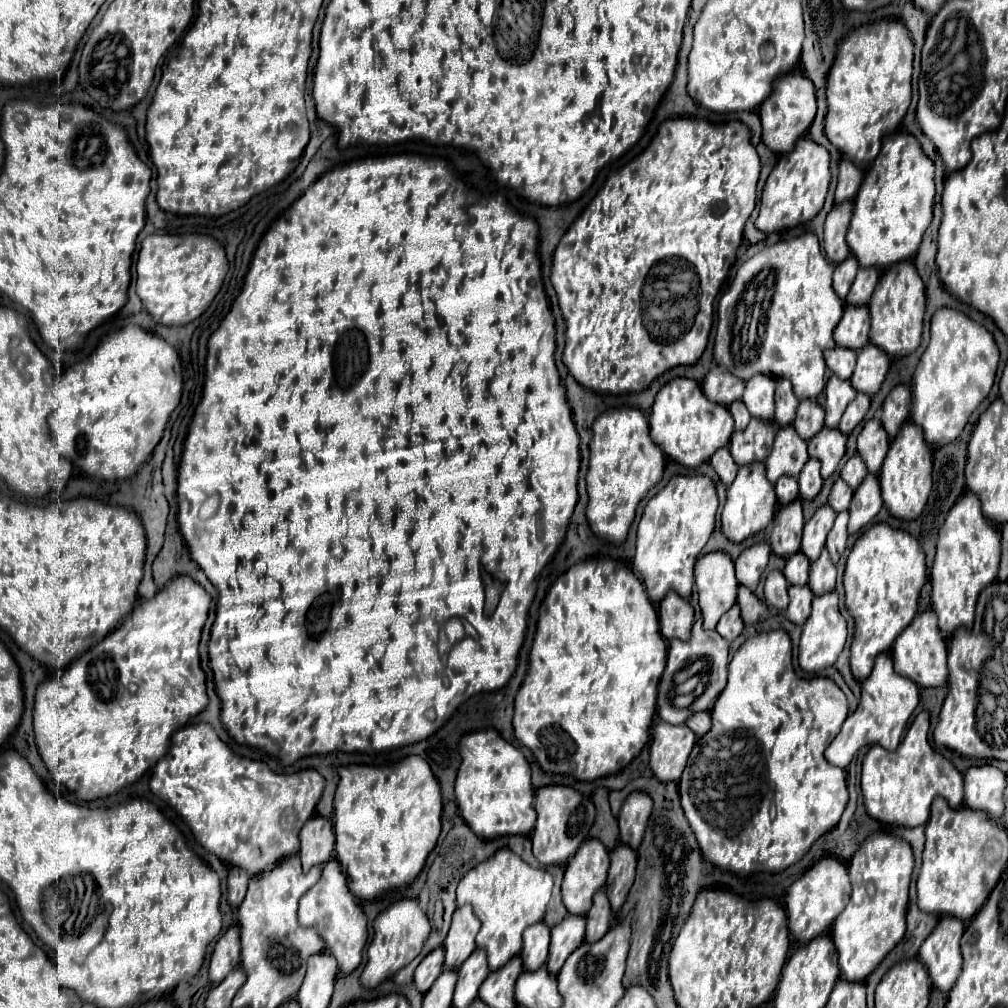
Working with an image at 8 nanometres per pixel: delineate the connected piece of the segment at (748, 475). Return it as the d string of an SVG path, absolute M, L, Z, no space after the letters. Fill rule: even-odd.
M764 463L744 465L744 467L740 467L736 481L728 487L728 499L722 509L722 533L732 543L742 543L748 537L762 533L774 519L776 509L778 509L776 493L774 493L772 483L766 479Z

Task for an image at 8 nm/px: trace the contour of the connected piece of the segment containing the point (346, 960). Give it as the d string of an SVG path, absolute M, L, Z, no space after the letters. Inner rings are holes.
M328 861L324 865L322 879L300 899L298 921L302 927L314 925L322 939L326 941L328 955L334 955L342 975L350 975L362 961L362 951L368 939L368 925L362 909L356 903L356 897L346 887L346 875L342 873L338 861Z

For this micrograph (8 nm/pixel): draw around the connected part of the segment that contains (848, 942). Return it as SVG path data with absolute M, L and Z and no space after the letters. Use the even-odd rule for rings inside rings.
M890 833L870 835L850 859L850 903L838 915L830 931L838 953L842 979L850 983L862 983L902 939L906 931L908 885L912 879L912 869L912 847L904 839L894 837Z

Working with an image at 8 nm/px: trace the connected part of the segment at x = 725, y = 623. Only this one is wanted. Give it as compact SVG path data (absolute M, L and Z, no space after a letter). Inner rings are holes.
M734 605L734 607L720 619L720 623L718 623L718 627L716 627L716 631L718 631L724 639L728 639L728 641L734 641L734 639L742 633L742 629L744 629L744 621L742 621L742 617L740 617L738 605Z

